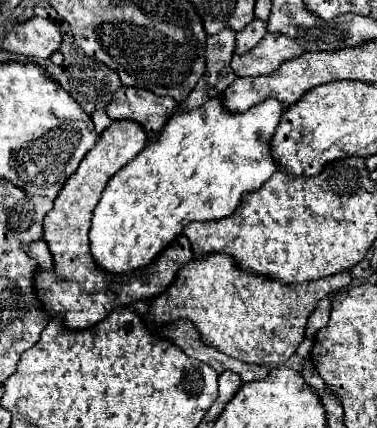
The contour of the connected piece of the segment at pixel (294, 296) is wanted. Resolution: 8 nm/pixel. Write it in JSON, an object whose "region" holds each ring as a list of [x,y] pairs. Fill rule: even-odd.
{"region":[[[213,252],[189,260],[177,272],[175,282],[161,296],[153,298],[151,320],[155,324],[167,324],[177,318],[191,320],[201,336],[227,356],[273,368],[287,362],[297,350],[305,336],[307,318],[317,302],[329,292],[347,288],[349,282],[351,272],[343,270],[313,282],[283,284],[239,268],[229,254]]]}

